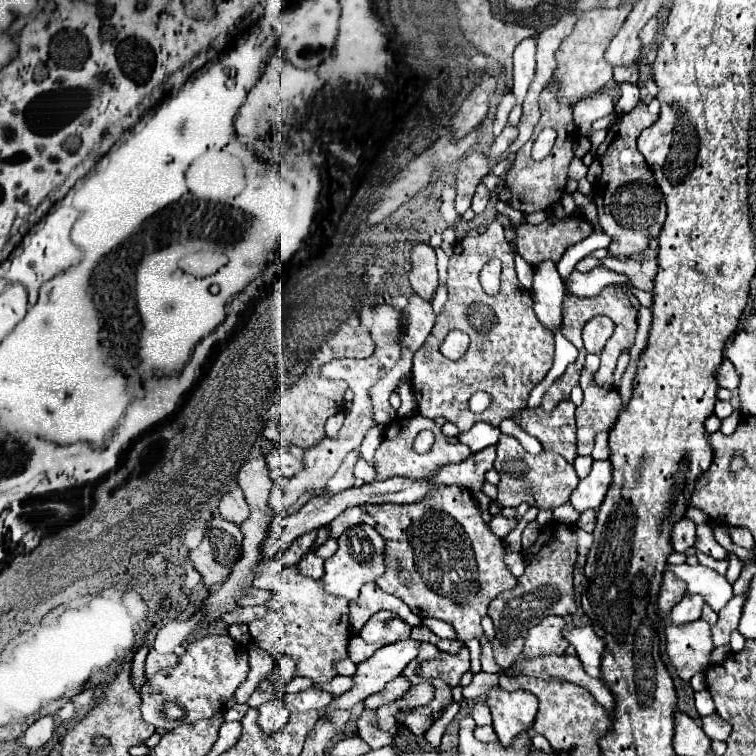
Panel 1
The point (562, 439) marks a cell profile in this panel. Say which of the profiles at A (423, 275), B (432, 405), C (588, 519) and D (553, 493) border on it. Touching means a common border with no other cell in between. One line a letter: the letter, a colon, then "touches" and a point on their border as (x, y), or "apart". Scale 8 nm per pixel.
A: apart
B: touches (518, 412)
C: apart
D: touches (559, 455)

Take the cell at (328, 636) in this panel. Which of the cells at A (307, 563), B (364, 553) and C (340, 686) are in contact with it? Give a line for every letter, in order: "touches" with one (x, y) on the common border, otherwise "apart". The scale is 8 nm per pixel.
A: touches (305, 575)
B: touches (330, 594)
C: touches (326, 681)

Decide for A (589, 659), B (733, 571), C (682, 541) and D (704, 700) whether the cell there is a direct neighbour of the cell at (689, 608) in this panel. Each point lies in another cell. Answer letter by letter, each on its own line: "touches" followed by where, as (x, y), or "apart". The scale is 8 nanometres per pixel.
A: apart
B: apart
C: apart
D: apart

